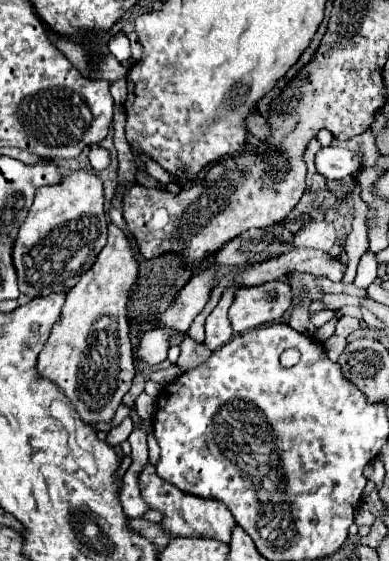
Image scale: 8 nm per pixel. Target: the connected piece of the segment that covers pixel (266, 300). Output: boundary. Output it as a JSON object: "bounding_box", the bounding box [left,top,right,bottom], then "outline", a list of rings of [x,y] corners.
{"bounding_box":[228,281,292,333],"outline":[[[282,281],[240,287],[228,311],[234,333],[250,331],[264,323],[278,321],[292,305],[292,289]]]}

